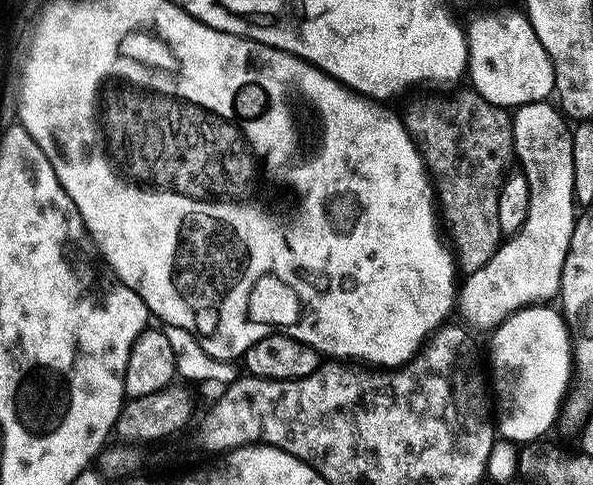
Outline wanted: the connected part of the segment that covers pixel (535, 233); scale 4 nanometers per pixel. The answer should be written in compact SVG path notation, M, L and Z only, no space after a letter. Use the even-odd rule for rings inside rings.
M548 100L520 105L512 114L512 142L518 159L521 161L522 176L528 184L530 203L528 216L521 230L506 241L500 242L495 255L481 269L470 272L467 279L462 280L457 291L457 311L463 314L462 322L468 328L480 327L484 333L505 322L507 318L524 307L546 304L549 298L556 296L556 288L546 289L539 284L541 281L559 282L562 275L562 265L569 249L571 237L577 222L575 215L575 182L573 181L573 143L572 128L564 114Z

